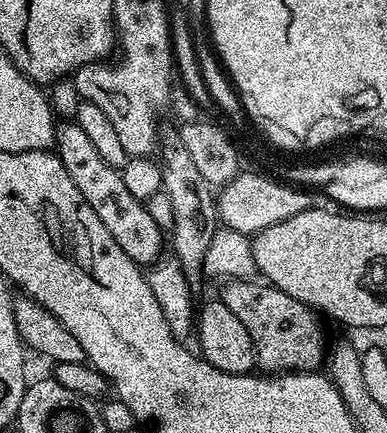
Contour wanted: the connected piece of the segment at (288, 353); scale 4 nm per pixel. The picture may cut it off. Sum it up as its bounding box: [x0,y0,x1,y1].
[222,279,326,373]

